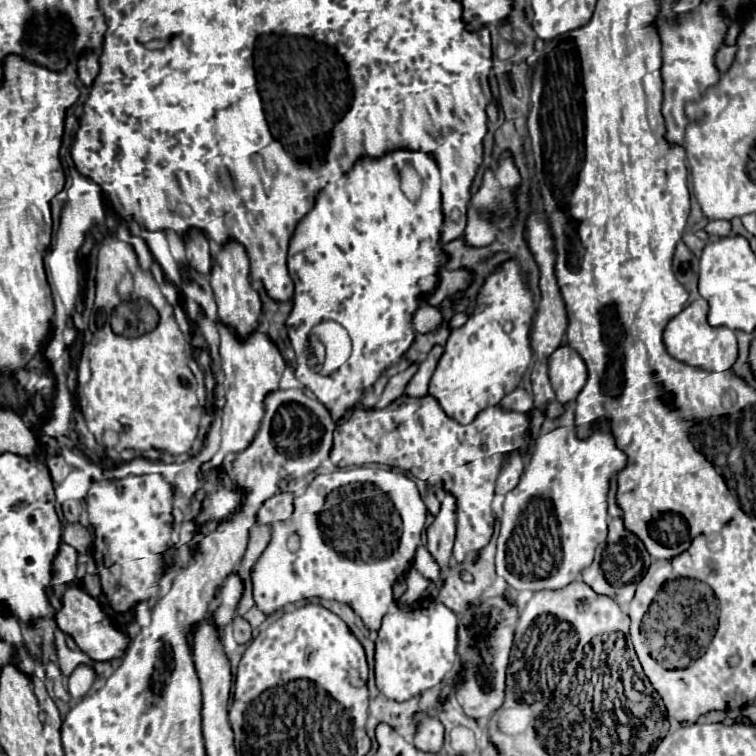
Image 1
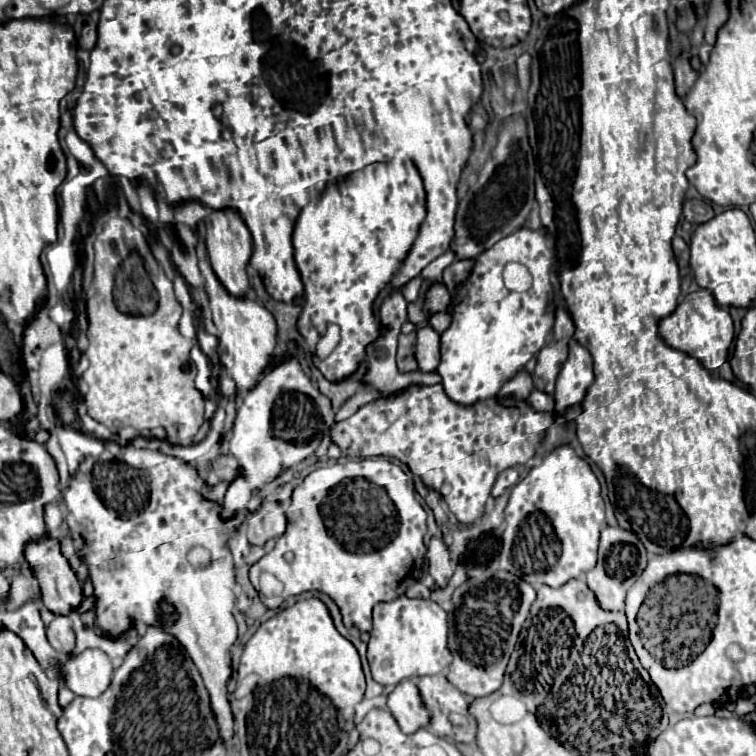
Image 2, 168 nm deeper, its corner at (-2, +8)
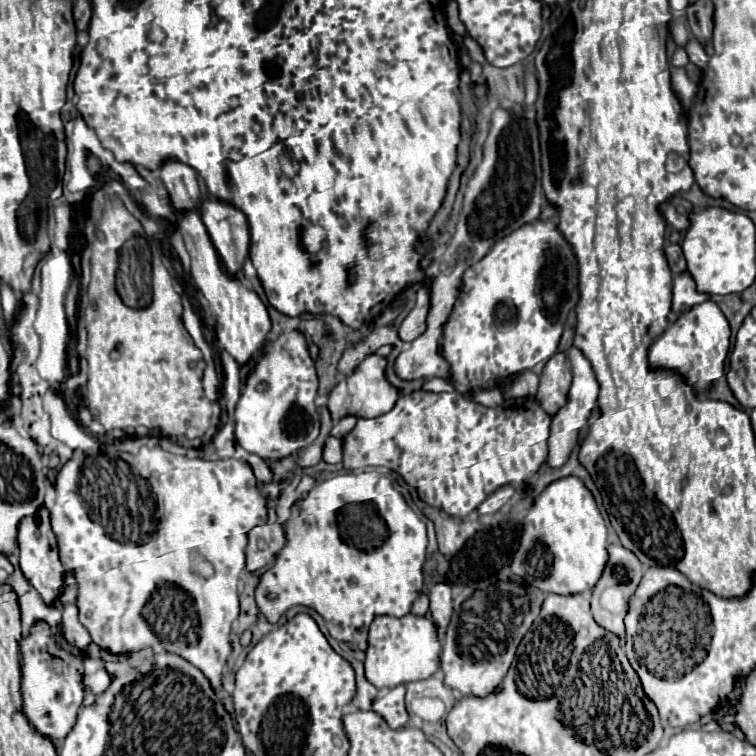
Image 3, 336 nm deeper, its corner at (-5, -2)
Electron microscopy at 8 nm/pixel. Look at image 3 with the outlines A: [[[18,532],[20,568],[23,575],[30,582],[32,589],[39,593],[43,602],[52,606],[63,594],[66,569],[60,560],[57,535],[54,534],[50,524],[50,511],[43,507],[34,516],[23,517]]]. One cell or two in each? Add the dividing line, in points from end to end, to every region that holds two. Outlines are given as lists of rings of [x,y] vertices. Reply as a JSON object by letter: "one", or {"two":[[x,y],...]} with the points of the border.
{"A":"one"}

